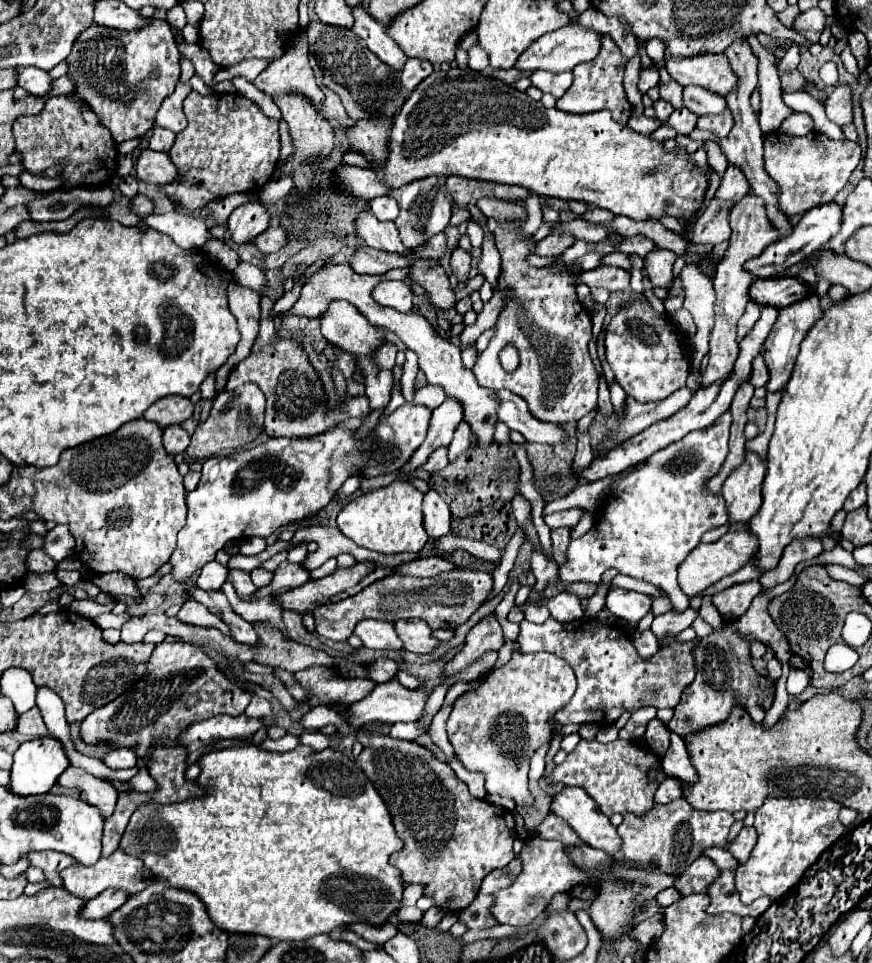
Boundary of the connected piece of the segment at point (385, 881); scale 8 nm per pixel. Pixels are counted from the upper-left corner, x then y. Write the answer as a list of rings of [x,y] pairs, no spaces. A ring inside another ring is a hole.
[[[255,745],[249,747],[229,747],[229,749],[219,749],[203,755],[199,759],[201,765],[201,775],[199,783],[207,787],[207,795],[201,799],[191,799],[183,803],[171,803],[171,805],[143,805],[139,807],[129,825],[127,831],[121,839],[121,849],[129,855],[139,857],[147,869],[165,881],[169,881],[173,887],[189,889],[197,893],[207,905],[209,917],[227,933],[251,933],[251,935],[265,935],[273,941],[307,941],[317,933],[331,933],[331,931],[343,931],[353,923],[367,923],[371,927],[381,927],[389,923],[391,917],[397,919],[397,911],[403,907],[403,889],[405,883],[401,879],[399,869],[389,865],[389,855],[399,851],[403,847],[403,841],[397,837],[391,813],[377,793],[375,785],[367,779],[367,775],[361,771],[355,761],[351,761],[347,755],[341,751],[335,751],[331,747],[323,751],[315,751],[305,745],[297,745],[289,753],[269,753],[263,751]]]

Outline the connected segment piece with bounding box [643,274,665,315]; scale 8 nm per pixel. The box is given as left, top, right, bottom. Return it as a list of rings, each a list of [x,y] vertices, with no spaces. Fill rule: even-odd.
[[[645,274],[643,275],[643,282],[644,285],[646,286],[644,295],[647,297],[651,307],[657,314],[659,315],[664,314],[665,308],[664,308],[663,300],[660,300],[654,295],[654,293],[652,292],[653,286],[651,285],[649,278]]]

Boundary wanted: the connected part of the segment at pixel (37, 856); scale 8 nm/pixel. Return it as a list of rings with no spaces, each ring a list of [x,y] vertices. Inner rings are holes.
[[[35,851],[29,855],[29,861],[33,867],[39,867],[45,873],[45,879],[53,885],[53,887],[61,887],[61,869],[65,869],[67,865],[73,865],[75,859],[65,855],[65,853],[57,853],[57,851]]]

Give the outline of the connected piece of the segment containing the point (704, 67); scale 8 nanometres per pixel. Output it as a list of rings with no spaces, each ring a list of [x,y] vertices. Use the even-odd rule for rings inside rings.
[[[701,53],[695,57],[671,57],[665,63],[667,73],[677,83],[699,85],[719,95],[727,95],[735,85],[735,73],[723,53]]]

